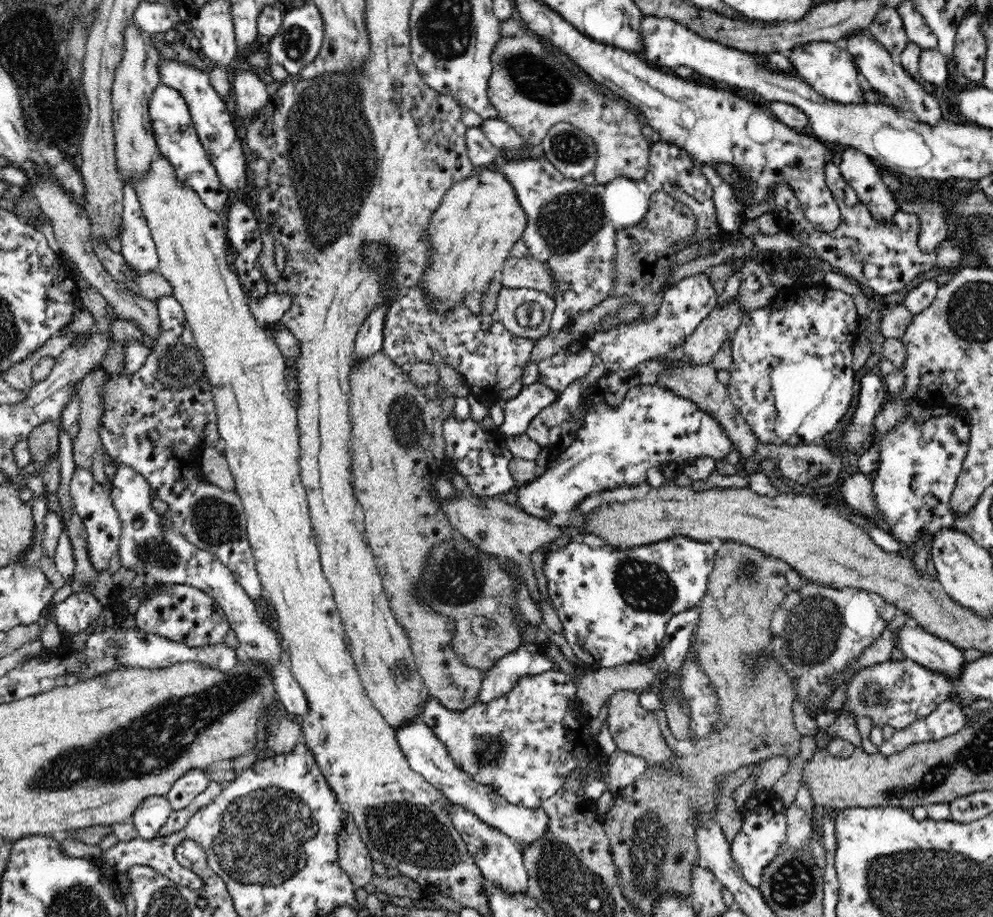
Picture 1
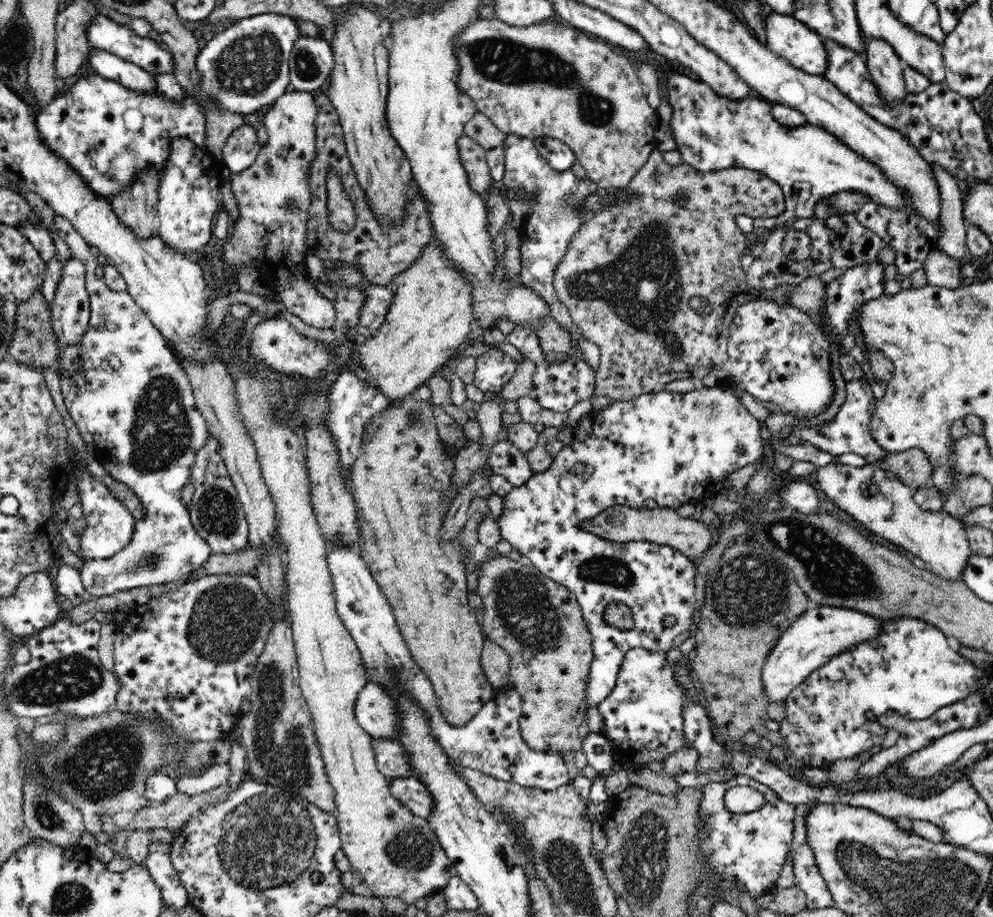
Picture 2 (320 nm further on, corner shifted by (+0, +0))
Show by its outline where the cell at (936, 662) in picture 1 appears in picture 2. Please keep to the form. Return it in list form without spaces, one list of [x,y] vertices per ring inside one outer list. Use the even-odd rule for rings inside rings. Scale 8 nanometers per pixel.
[[[818,605],[805,610],[785,630],[766,657],[763,664],[764,693],[768,701],[785,702],[792,691],[804,682],[807,676],[820,665],[859,642],[879,635],[883,620],[857,610]]]

